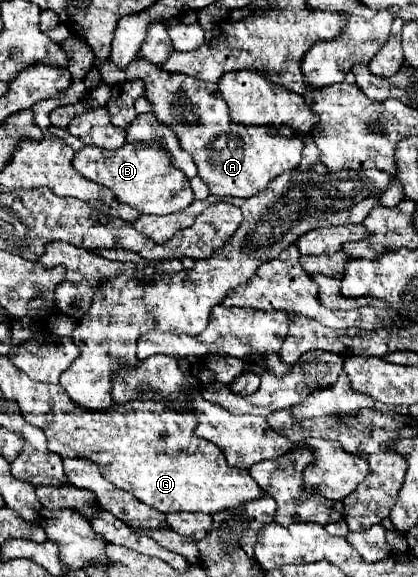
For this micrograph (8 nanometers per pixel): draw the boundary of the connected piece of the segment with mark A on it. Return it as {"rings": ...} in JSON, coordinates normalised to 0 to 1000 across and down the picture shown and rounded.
{"rings":[[[321,102],[297,120],[297,133],[340,133],[344,168],[364,179],[364,192],[392,217],[407,217],[407,224],[421,227],[435,258],[459,269],[478,307],[498,317],[507,338],[617,338],[670,300],[699,296],[718,286],[718,265],[727,258],[718,234],[670,237],[656,234],[651,220],[560,213],[517,144],[478,140],[435,127],[397,127],[383,113],[349,102]]]}

